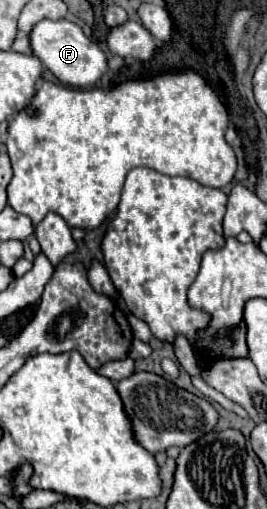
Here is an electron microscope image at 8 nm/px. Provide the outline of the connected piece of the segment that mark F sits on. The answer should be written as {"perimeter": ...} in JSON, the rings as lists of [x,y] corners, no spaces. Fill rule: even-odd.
{"perimeter":[[[41,20],[31,32],[31,48],[33,54],[43,62],[47,70],[51,70],[63,84],[77,88],[91,88],[105,72],[107,72],[107,56],[105,52],[93,44],[83,30],[71,20]]]}

